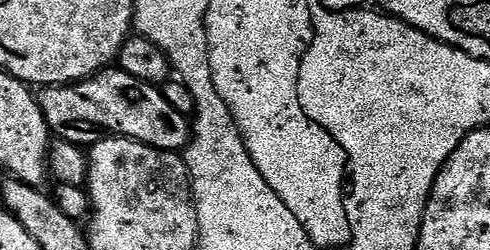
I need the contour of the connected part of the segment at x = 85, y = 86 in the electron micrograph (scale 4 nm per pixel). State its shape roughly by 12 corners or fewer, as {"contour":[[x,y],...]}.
{"contour":[[112,66],[38,103],[57,137],[188,147],[189,117]]}

